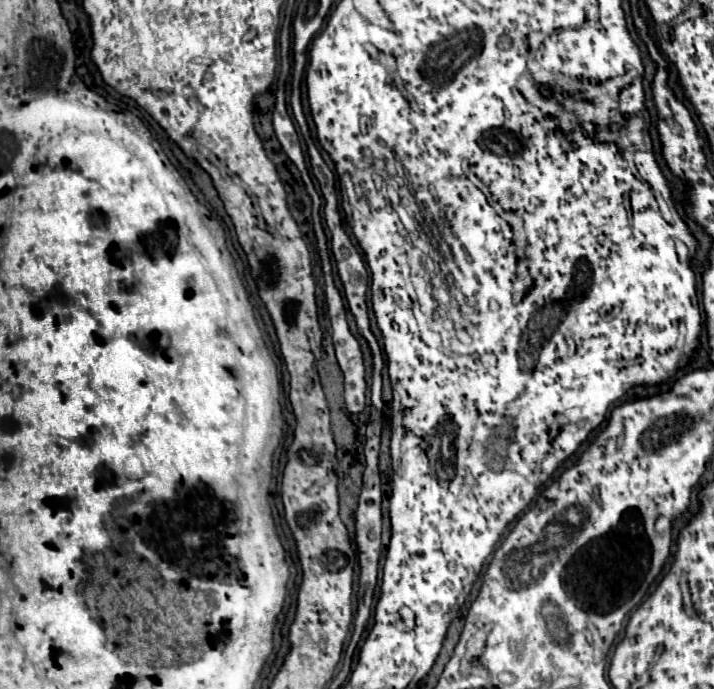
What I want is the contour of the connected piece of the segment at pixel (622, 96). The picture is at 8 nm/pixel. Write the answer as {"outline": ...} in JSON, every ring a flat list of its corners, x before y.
{"outline":[[640,78,619,92,618,102,619,108,610,110,611,116,623,112,624,117,627,118,633,116,635,112,645,110,645,94]]}

